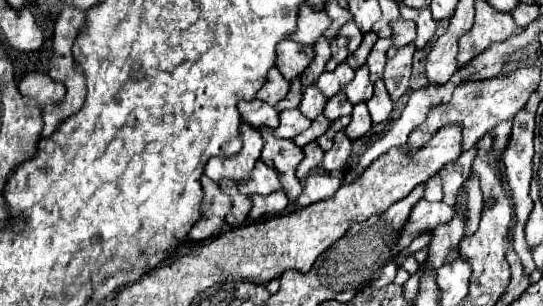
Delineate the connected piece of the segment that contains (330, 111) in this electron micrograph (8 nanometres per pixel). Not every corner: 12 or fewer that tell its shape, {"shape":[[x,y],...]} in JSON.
{"shape":[[343,91],[327,99],[323,115],[335,121],[351,115],[351,101]]}

